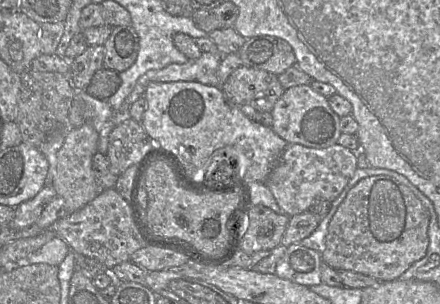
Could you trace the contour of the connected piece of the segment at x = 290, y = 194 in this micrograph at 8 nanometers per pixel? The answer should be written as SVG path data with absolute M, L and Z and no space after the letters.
M288 144L265 180L277 204L291 217L308 211L314 199L333 202L346 187L357 169L357 152L339 144L327 148L309 148Z

